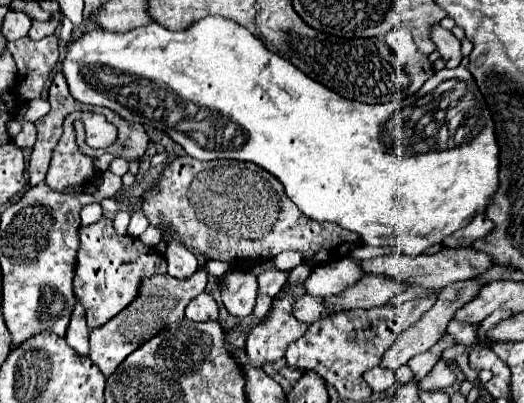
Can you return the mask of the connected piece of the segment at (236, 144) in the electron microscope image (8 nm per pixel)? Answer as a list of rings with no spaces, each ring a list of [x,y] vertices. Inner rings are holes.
[[[210,16],[210,18],[204,18],[196,24],[192,24],[188,30],[182,30],[182,32],[166,30],[158,22],[152,22],[148,26],[142,26],[142,28],[130,30],[130,32],[108,32],[108,30],[86,32],[80,40],[74,40],[68,46],[68,56],[66,56],[66,62],[62,64],[62,72],[64,72],[64,78],[68,82],[70,94],[78,102],[86,102],[86,104],[92,104],[92,106],[106,106],[106,108],[114,110],[116,114],[120,114],[124,120],[140,122],[144,126],[146,126],[146,120],[148,120],[150,126],[154,126],[158,130],[164,130],[192,158],[198,158],[198,160],[232,158],[232,160],[256,162],[264,170],[272,172],[284,184],[288,198],[308,218],[318,220],[318,222],[328,220],[328,222],[334,222],[334,224],[338,224],[346,230],[358,232],[362,236],[364,244],[368,244],[368,246],[394,246],[402,254],[418,256],[426,248],[430,248],[434,244],[442,244],[442,240],[446,236],[450,236],[456,230],[470,224],[474,216],[484,214],[486,208],[488,208],[490,198],[494,198],[494,194],[498,190],[500,150],[498,150],[496,132],[494,132],[494,120],[492,120],[492,114],[488,110],[488,104],[486,104],[482,92],[478,90],[472,74],[464,66],[458,66],[458,68],[452,68],[452,70],[444,68],[444,70],[436,72],[424,84],[424,88],[420,88],[420,92],[416,92],[420,96],[410,96],[408,98],[408,106],[404,106],[402,102],[360,104],[360,102],[352,102],[348,98],[342,98],[340,94],[328,90],[326,86],[322,86],[318,82],[312,82],[304,72],[300,72],[288,60],[268,52],[266,46],[260,44],[260,40],[256,36],[252,36],[252,32],[248,32],[244,26],[240,26],[236,22],[230,22],[230,20],[224,20],[224,18],[218,18],[218,16]]]

